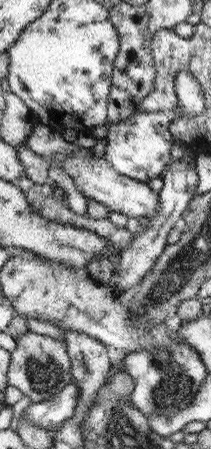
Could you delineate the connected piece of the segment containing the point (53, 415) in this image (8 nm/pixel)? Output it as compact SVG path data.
M74 379L74 382L66 387L66 390L62 391L62 394L59 394L57 398L33 403L26 410L26 418L32 424L48 431L58 427L58 425L64 425L76 417L80 395L82 395L82 390Z

